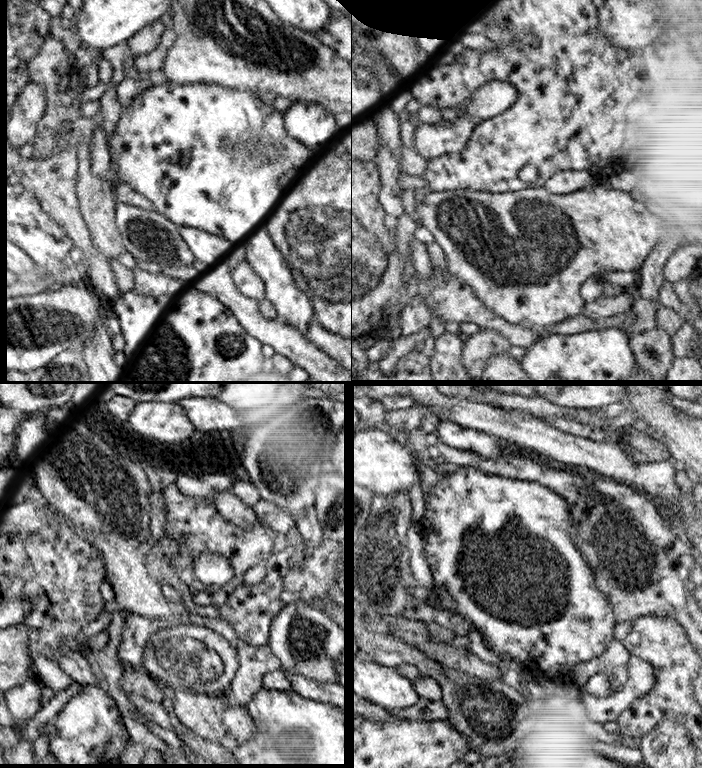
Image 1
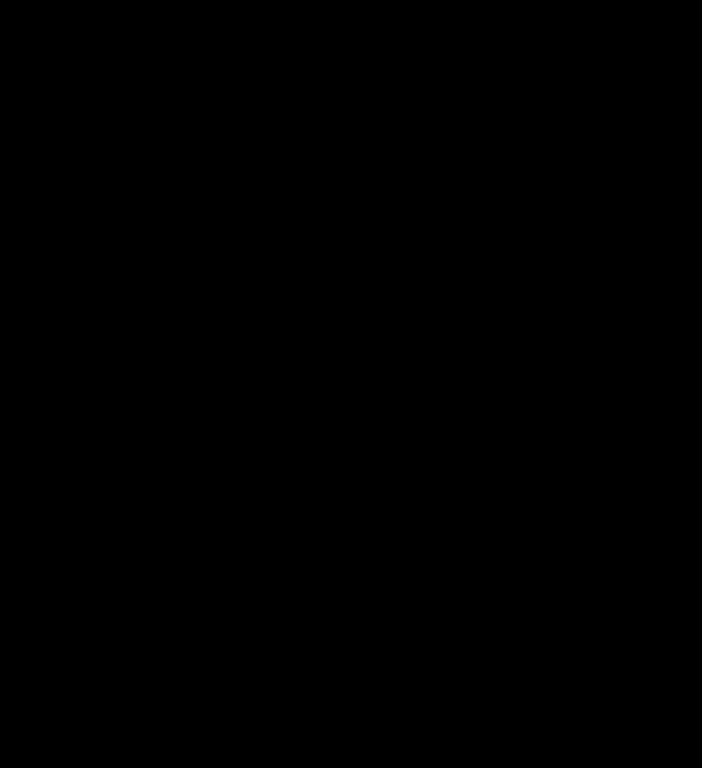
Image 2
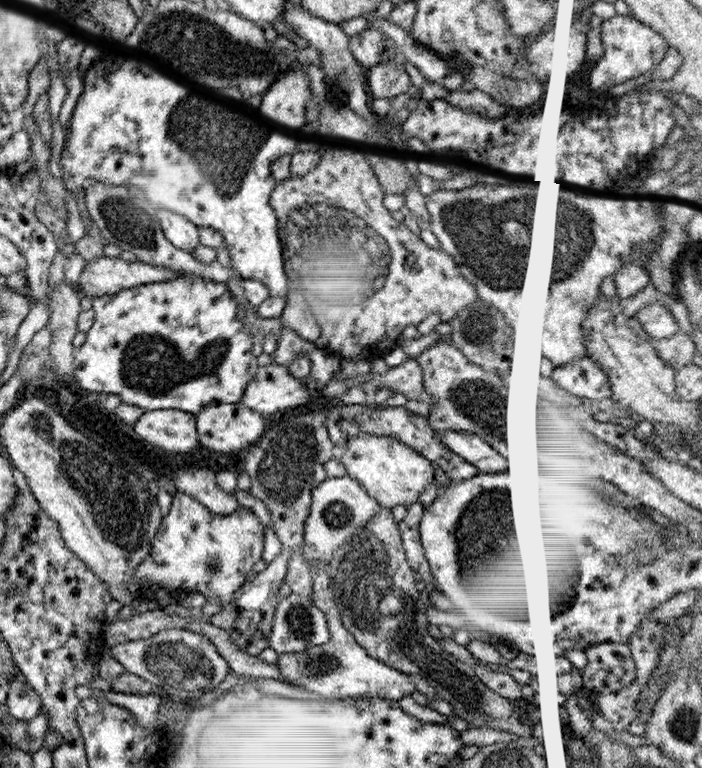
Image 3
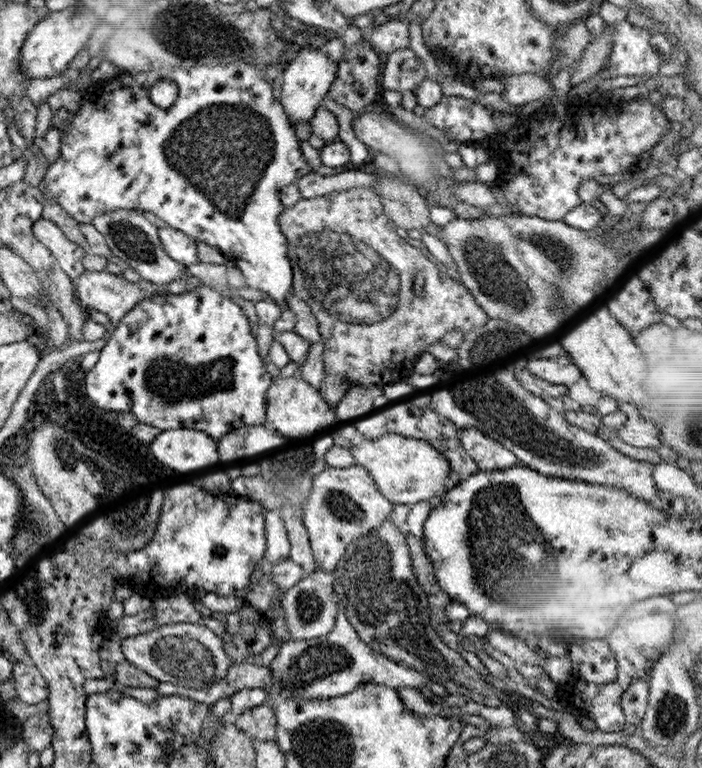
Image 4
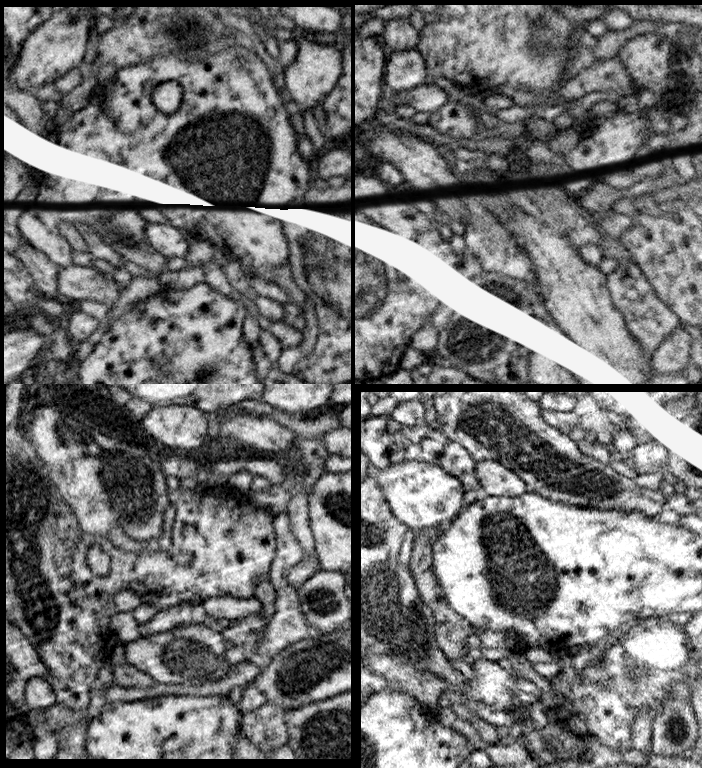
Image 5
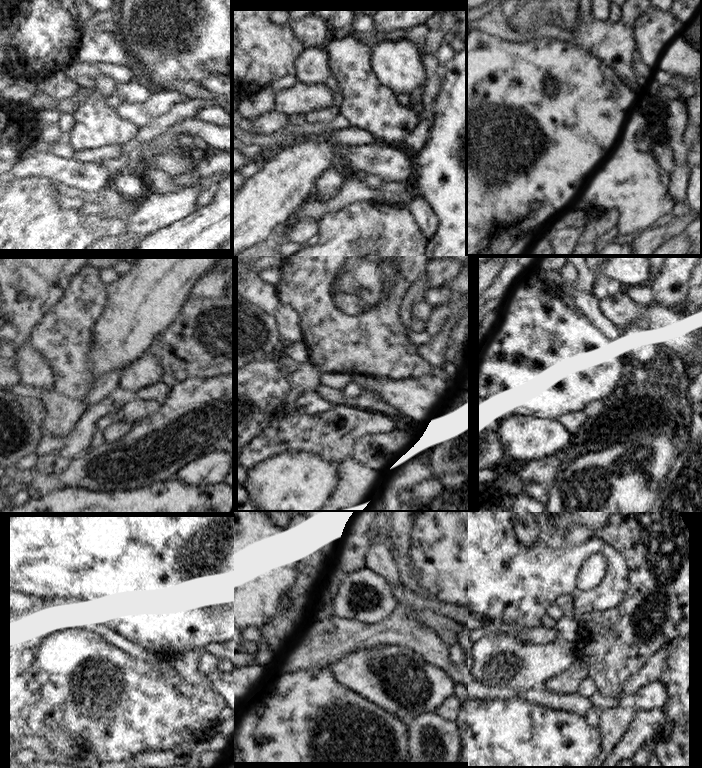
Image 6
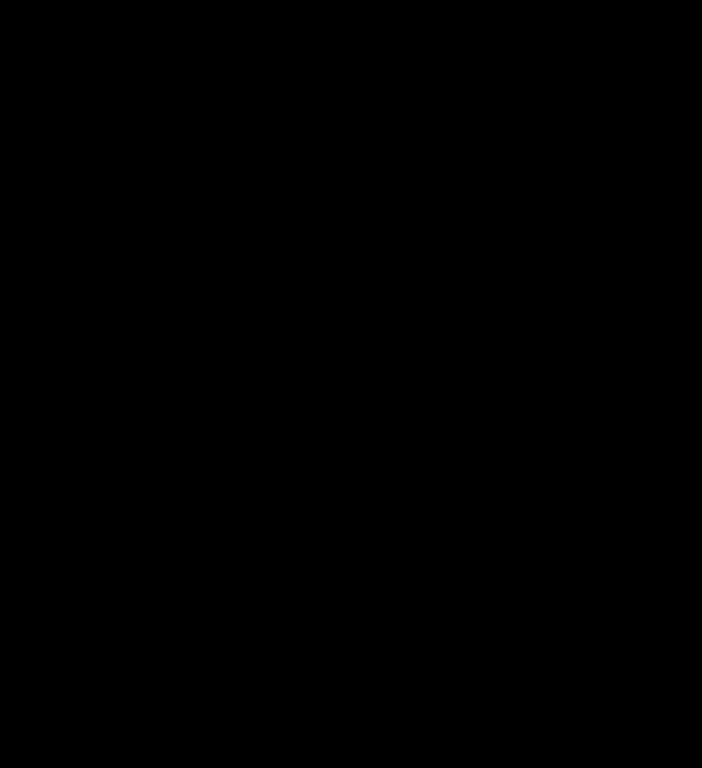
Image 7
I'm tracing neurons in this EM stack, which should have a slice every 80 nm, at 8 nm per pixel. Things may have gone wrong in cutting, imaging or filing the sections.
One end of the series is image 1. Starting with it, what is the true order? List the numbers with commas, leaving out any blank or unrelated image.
1, 3, 4, 5, 6

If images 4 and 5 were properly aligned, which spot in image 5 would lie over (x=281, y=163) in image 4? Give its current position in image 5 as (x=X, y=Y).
(x=286, y=173)

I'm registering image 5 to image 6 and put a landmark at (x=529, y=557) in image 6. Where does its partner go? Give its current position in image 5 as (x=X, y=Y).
(x=156, y=548)

